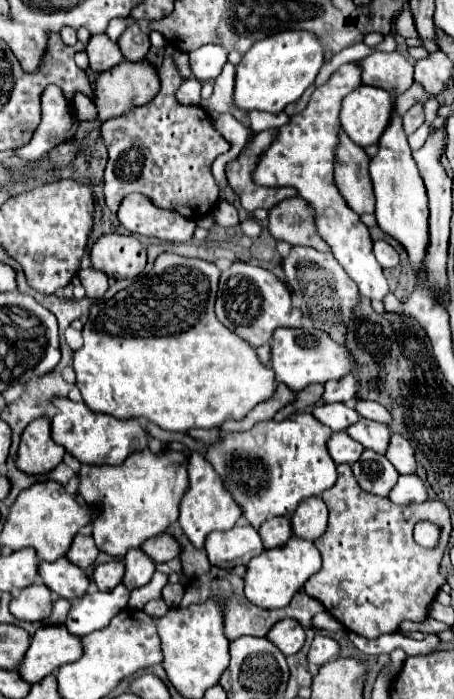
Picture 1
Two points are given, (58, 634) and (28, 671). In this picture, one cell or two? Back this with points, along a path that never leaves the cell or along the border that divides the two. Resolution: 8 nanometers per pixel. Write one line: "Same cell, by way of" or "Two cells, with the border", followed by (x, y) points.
Same cell, by way of (46, 643), (31, 660)

